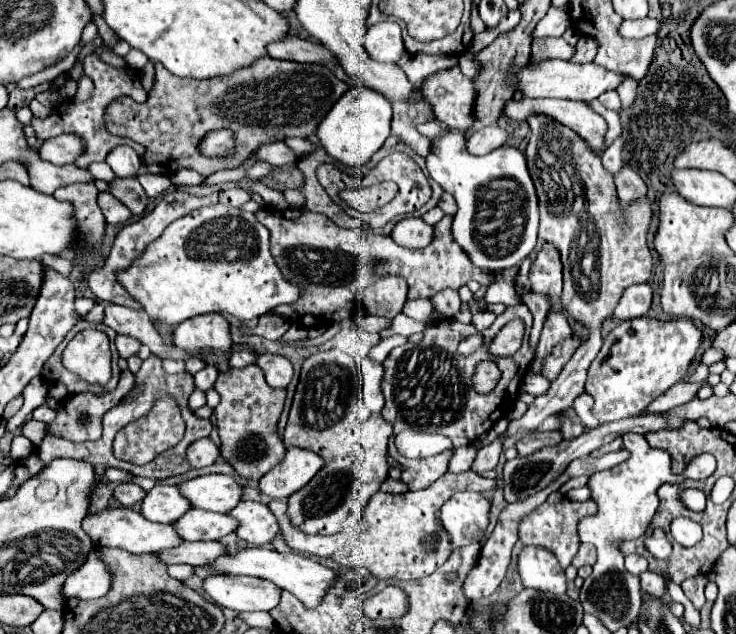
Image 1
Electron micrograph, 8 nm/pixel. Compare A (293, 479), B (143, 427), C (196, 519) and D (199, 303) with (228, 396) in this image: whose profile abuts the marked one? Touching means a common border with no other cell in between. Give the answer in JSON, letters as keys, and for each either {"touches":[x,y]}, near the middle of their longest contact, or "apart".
{"A":{"touches":[274,465]},"B":"apart","C":"apart","D":"apart"}

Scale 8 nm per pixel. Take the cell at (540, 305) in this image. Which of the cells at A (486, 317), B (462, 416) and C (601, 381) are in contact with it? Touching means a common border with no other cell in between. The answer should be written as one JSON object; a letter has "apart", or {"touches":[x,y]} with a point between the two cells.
{"A":"apart","B":{"touches":[532,324]},"C":"apart"}

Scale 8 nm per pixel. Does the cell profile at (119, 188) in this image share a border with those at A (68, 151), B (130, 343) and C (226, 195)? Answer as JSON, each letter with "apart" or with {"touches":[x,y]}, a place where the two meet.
{"A":"apart","B":"apart","C":"apart"}

